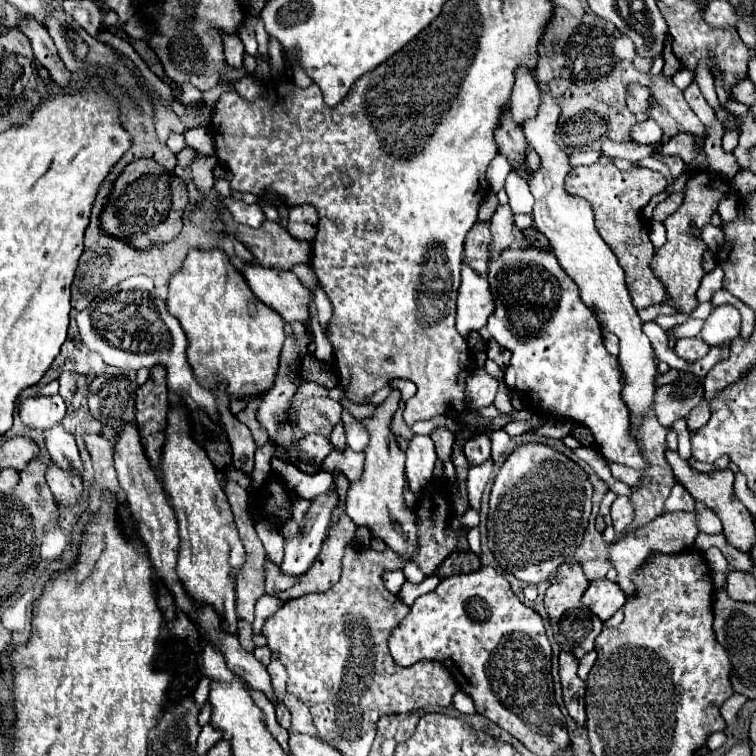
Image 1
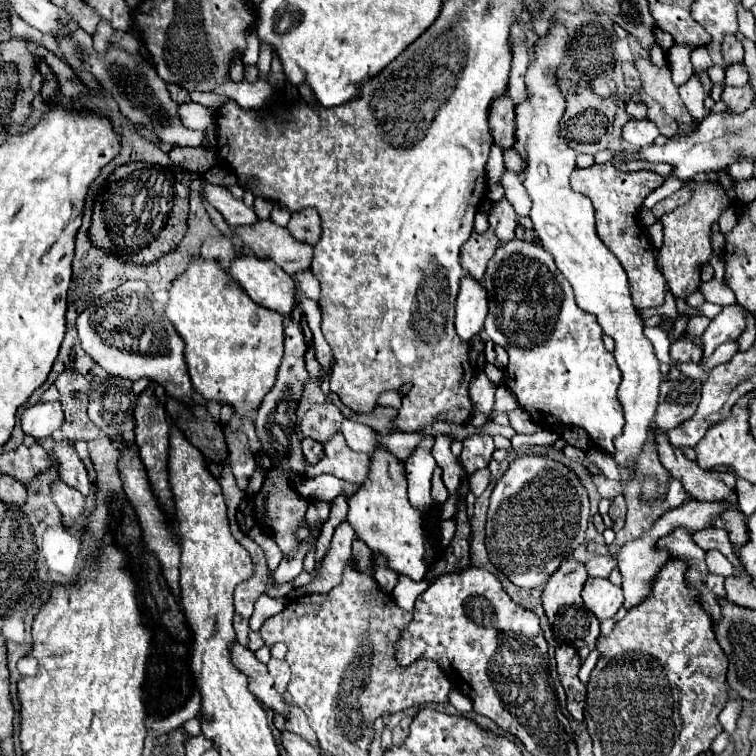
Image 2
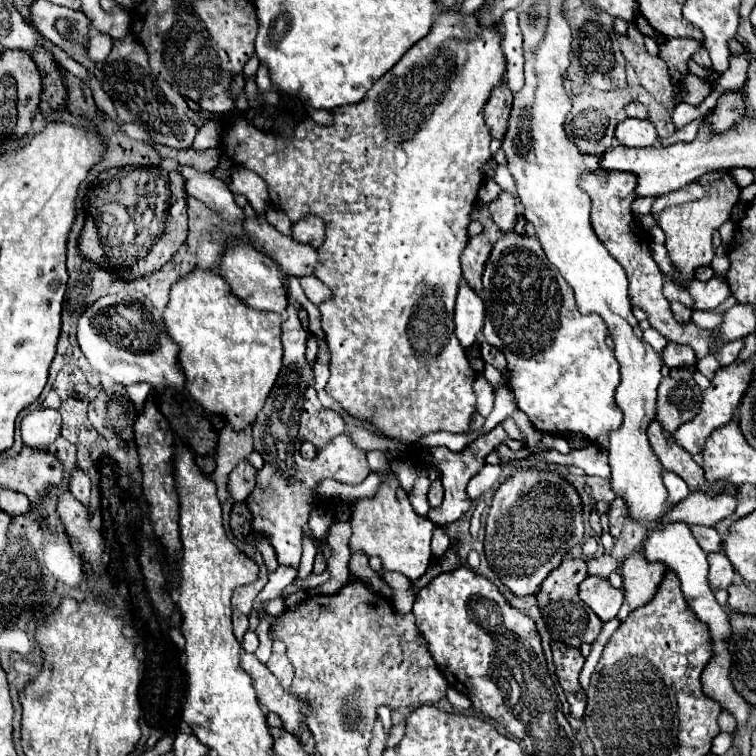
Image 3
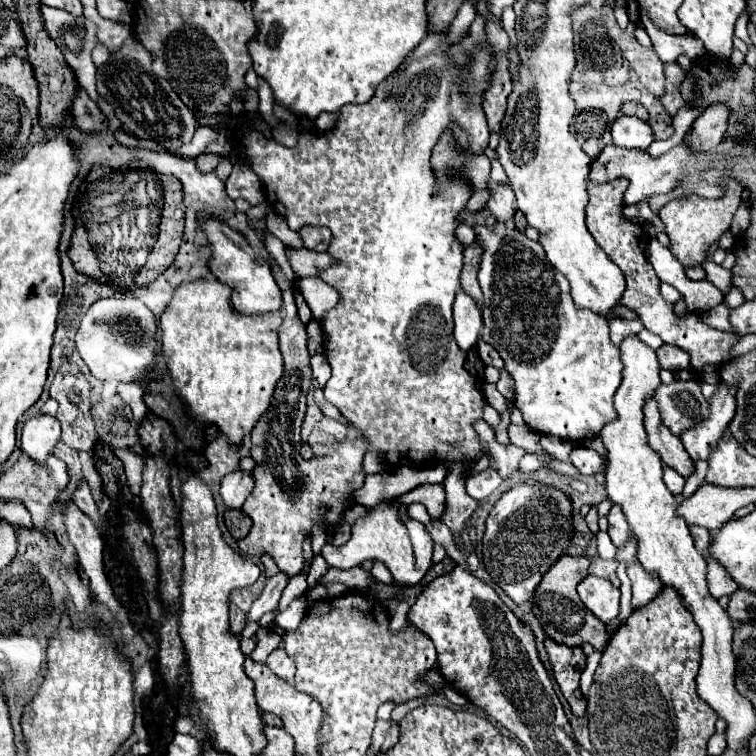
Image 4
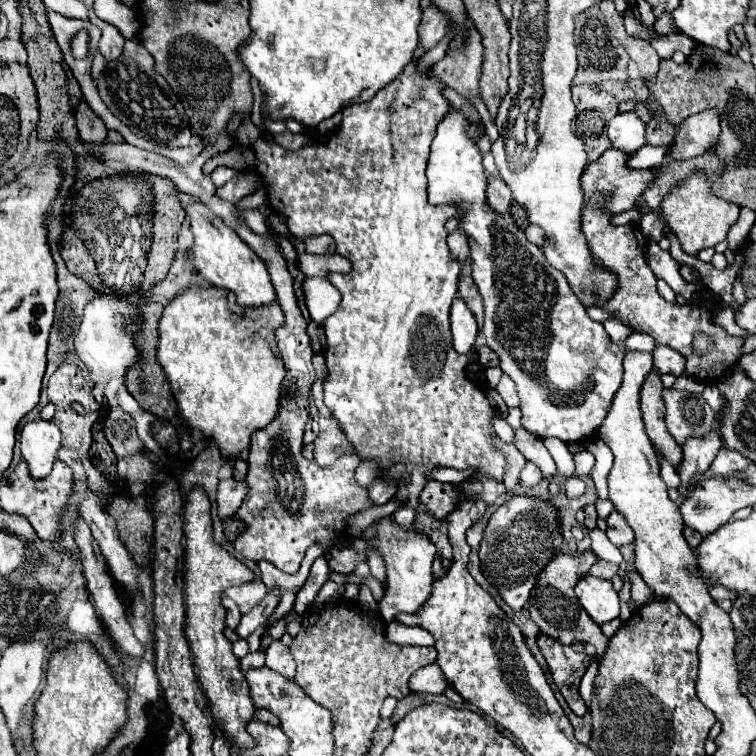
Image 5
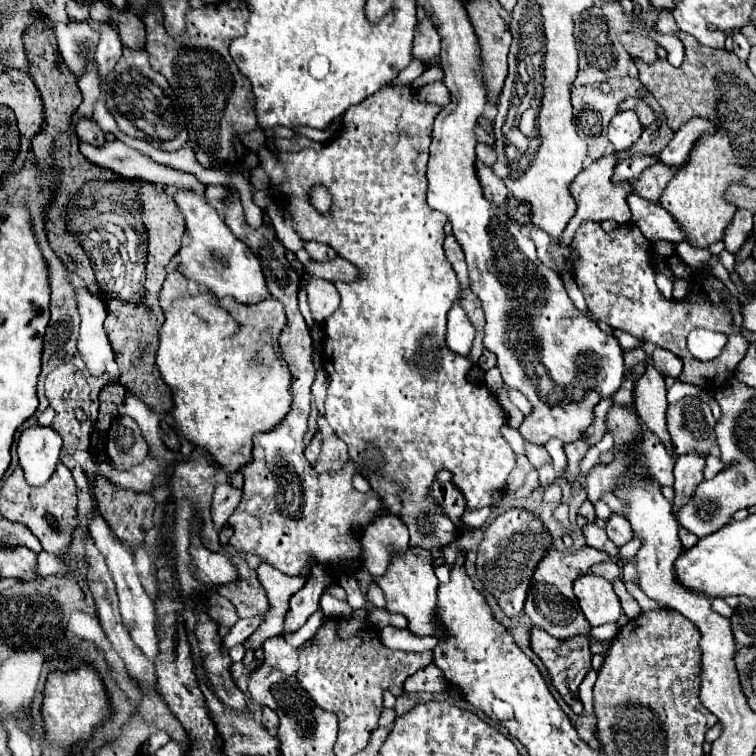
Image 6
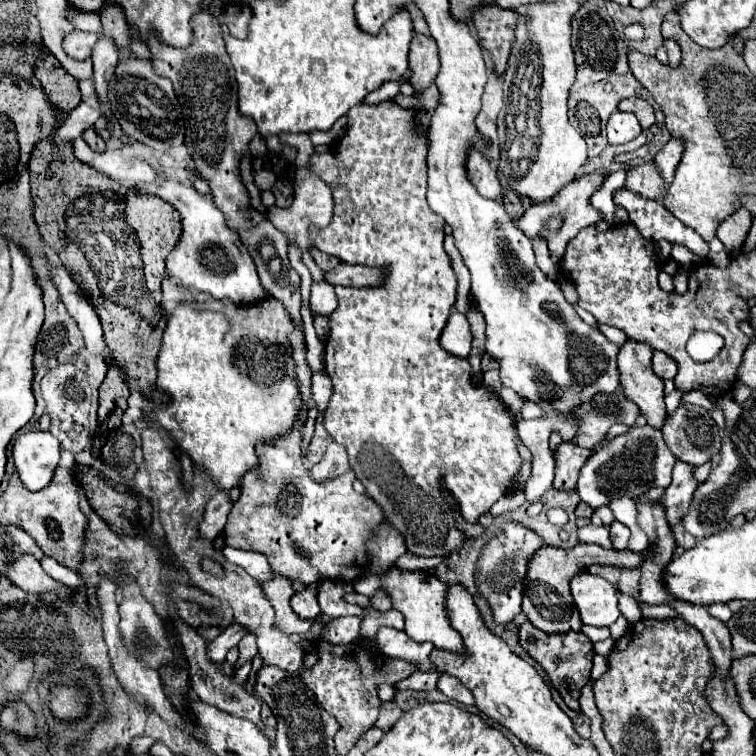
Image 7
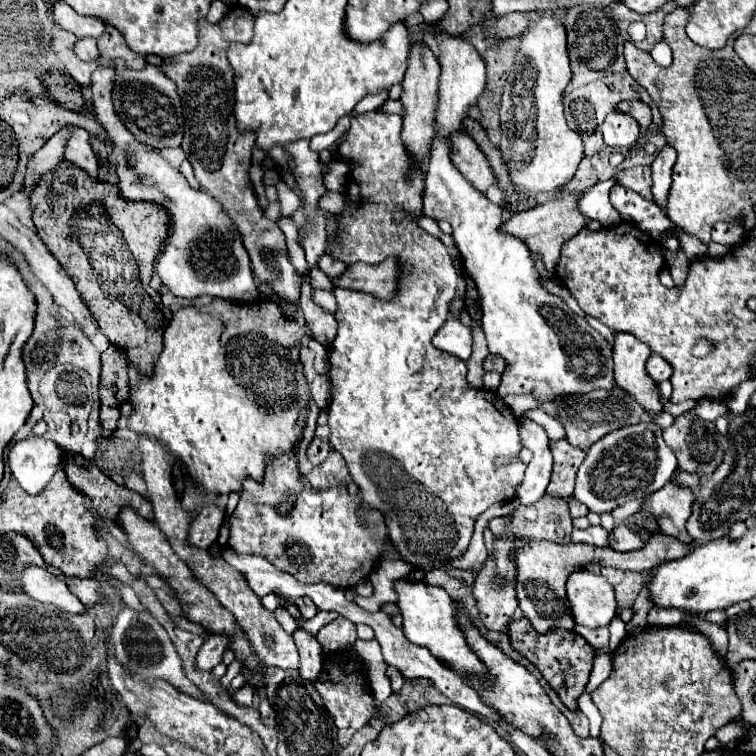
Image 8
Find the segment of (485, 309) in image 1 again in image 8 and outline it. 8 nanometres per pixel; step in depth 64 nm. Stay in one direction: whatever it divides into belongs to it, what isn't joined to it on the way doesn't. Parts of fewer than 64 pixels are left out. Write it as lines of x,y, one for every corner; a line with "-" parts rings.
450,316
446,320
446,324
438,330
438,334
434,336
434,346
460,358
460,360
468,360
472,354
472,334
470,328
466,324
462,324
458,318

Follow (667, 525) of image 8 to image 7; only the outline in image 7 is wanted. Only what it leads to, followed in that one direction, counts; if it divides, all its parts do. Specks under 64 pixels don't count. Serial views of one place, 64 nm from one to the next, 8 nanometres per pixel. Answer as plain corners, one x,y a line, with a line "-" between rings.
678,460
672,470
672,484
666,488
666,494
660,500
662,506
666,508
668,522
676,536
676,542
682,550
690,550
696,544
696,538
682,528
682,514
688,512
692,494
698,486
698,480
694,478
694,470
696,470
696,466
690,466
688,462

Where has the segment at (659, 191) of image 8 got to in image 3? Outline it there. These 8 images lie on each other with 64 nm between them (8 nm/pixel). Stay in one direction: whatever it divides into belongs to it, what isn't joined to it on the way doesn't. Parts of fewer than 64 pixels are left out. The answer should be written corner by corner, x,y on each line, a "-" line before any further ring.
726,90
716,106
716,112
710,118
710,124
716,132
728,130
736,120
740,120
746,114
746,98
742,92

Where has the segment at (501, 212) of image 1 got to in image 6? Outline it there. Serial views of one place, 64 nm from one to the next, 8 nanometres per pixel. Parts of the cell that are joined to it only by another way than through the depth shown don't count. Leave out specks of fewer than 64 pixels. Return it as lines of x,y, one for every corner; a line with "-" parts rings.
478,162
478,178
482,182
484,188
484,196
496,204
496,206
504,206
508,200
508,190
504,186
504,182
492,172
490,166
486,166
484,162

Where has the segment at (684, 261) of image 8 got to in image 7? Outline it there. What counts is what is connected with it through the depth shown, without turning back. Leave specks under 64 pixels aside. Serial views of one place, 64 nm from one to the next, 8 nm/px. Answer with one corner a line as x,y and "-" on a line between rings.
679,264
678,272
673,276
674,290
678,294
684,294
688,289
688,275
686,268

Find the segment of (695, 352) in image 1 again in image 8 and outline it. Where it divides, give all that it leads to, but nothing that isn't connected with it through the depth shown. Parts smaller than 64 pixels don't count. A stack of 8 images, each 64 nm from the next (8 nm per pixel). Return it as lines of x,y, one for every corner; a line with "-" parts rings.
652,354
650,356
646,368
648,368
650,378
656,380
658,384
664,382
664,380
670,380
670,376
672,376
672,366
662,356
658,356
658,354

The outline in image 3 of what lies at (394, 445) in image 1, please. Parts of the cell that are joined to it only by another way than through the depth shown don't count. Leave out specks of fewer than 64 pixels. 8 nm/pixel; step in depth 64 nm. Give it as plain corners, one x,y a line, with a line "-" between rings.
392,470
382,472
382,484
372,498
358,498
352,504
350,526
352,526
351,555
362,551
368,556
380,556
382,566
386,570
400,572
410,580
418,580
426,572
432,556
430,538
434,524
428,518
418,516
414,512
414,508
408,502
406,490
398,484

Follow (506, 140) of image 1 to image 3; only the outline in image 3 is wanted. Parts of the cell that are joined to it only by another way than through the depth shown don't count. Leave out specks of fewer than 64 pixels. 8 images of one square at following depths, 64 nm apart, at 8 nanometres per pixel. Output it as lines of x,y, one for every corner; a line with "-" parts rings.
500,84
498,88
492,90
492,96
484,108
486,126
490,128
492,138
498,138
500,142
504,140
506,134
510,110
512,110
512,92
506,84

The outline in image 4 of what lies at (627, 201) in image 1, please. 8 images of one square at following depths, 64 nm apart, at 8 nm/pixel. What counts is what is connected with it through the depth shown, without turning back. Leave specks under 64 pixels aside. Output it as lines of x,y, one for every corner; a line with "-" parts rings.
618,178
618,182
604,182
604,184
594,184
588,180
586,188
590,194
590,204
586,210
588,230
594,236
594,240
598,242
598,246
608,254
608,258
614,260
622,268
626,282
628,282
626,292
622,296
622,306
636,310
640,314
640,320
644,322
644,326
650,332
658,334
666,344
674,344
674,346
680,346
682,350
686,350
692,358
694,370
702,370
704,364
724,364
728,358
730,346
734,346
738,342
738,338
734,334
720,332
720,330
714,330
714,328
702,324
698,313
687,312
684,318
676,316
672,310
672,304
668,304
662,298
662,294
658,290
658,276
646,258
650,236
644,234
640,224
626,220
622,214
622,208
624,208
622,192
626,192
626,182
622,182
622,178

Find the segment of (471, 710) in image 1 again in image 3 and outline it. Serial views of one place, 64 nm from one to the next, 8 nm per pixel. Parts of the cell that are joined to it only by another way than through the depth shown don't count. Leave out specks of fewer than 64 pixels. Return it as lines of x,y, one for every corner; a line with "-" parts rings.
448,688
446,698
448,698
448,700
450,700
450,704
452,704
454,708
458,708
458,710
466,710
466,708
470,708
470,700
468,700
464,694
456,692
454,688

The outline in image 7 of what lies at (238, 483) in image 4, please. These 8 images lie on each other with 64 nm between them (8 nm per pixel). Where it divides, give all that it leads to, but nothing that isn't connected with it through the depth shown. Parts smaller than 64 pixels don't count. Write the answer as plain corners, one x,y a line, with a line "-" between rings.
216,488
212,500
206,506
204,520
200,524
200,534
204,538
214,540
222,532
230,510
232,510
232,498
230,498
230,494
224,492
224,490
220,490
220,488

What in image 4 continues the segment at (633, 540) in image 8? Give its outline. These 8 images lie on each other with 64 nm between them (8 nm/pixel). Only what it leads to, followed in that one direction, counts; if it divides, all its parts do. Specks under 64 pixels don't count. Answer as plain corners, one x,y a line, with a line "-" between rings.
616,504
612,506
612,510
608,514
608,522
610,522
608,534
610,534
612,542
616,546
622,546
628,540
628,536
630,536
630,526
628,526
624,514
622,514
622,506
616,506

